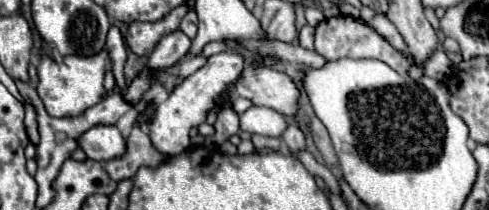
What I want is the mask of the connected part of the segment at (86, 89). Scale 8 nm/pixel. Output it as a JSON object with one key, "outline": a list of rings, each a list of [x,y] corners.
{"outline":[[[103,47],[99,53],[83,57],[83,55],[67,55],[63,57],[61,65],[55,65],[49,55],[41,57],[41,63],[37,67],[39,83],[37,93],[41,101],[45,103],[45,109],[51,117],[77,117],[87,107],[99,103],[105,95],[103,89],[103,77],[107,71],[113,69],[113,61],[109,57],[109,49]]]}

